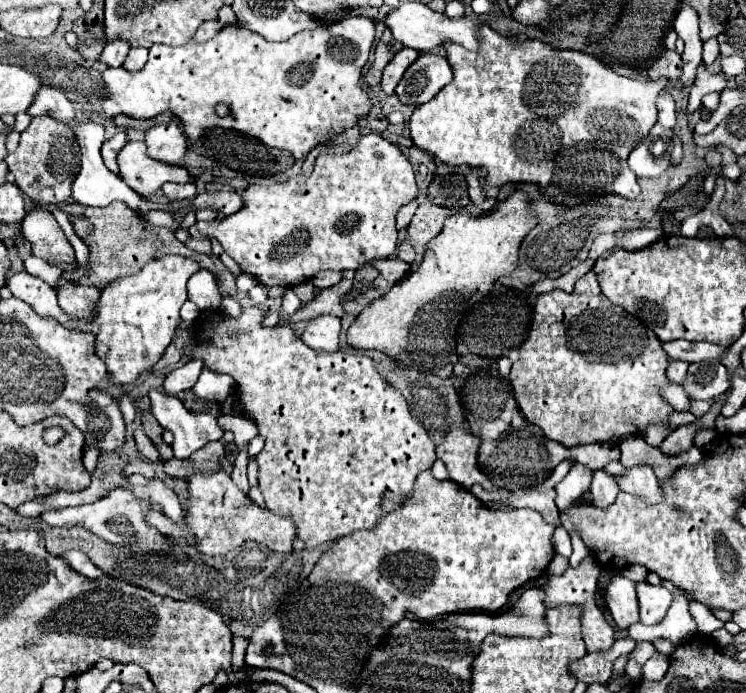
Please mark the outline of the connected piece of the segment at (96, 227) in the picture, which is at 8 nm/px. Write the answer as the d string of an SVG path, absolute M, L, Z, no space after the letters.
M115 201L101 209L89 209L89 211L83 211L81 217L85 217L93 225L91 233L83 237L83 243L89 247L89 265L85 268L79 267L75 271L64 271L54 287L56 290L63 281L68 280L91 283L97 289L103 289L107 283L111 283L117 277L137 273L137 269L141 269L147 261L155 257L159 249L165 247L165 243L153 231L143 227L145 219L125 203Z

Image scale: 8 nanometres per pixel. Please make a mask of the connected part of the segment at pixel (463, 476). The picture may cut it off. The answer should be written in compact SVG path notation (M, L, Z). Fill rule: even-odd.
M453 425L443 443L437 447L437 457L447 465L451 481L465 489L479 483L483 489L493 491L491 481L477 467L477 447L479 439L467 427L461 429L459 425Z

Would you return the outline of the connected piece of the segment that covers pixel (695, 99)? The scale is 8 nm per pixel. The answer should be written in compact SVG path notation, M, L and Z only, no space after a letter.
M699 65L697 69L697 79L695 79L695 87L691 89L691 95L689 95L689 105L687 105L687 111L693 113L699 105L701 105L701 99L703 95L711 93L711 91L723 91L727 87L727 79L723 75L711 75L705 65Z

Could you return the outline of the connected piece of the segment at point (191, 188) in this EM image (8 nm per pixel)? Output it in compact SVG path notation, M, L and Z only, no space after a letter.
M165 183L163 185L163 193L171 199L171 201L181 201L181 199L189 199L197 195L195 183Z

